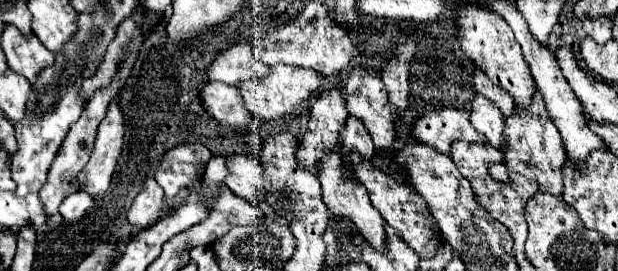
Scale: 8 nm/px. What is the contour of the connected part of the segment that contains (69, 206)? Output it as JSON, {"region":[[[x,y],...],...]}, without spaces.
{"region":[[[79,190],[65,198],[65,202],[59,206],[59,212],[65,222],[77,222],[87,212],[87,208],[91,208],[91,204],[93,204],[93,198]]]}

